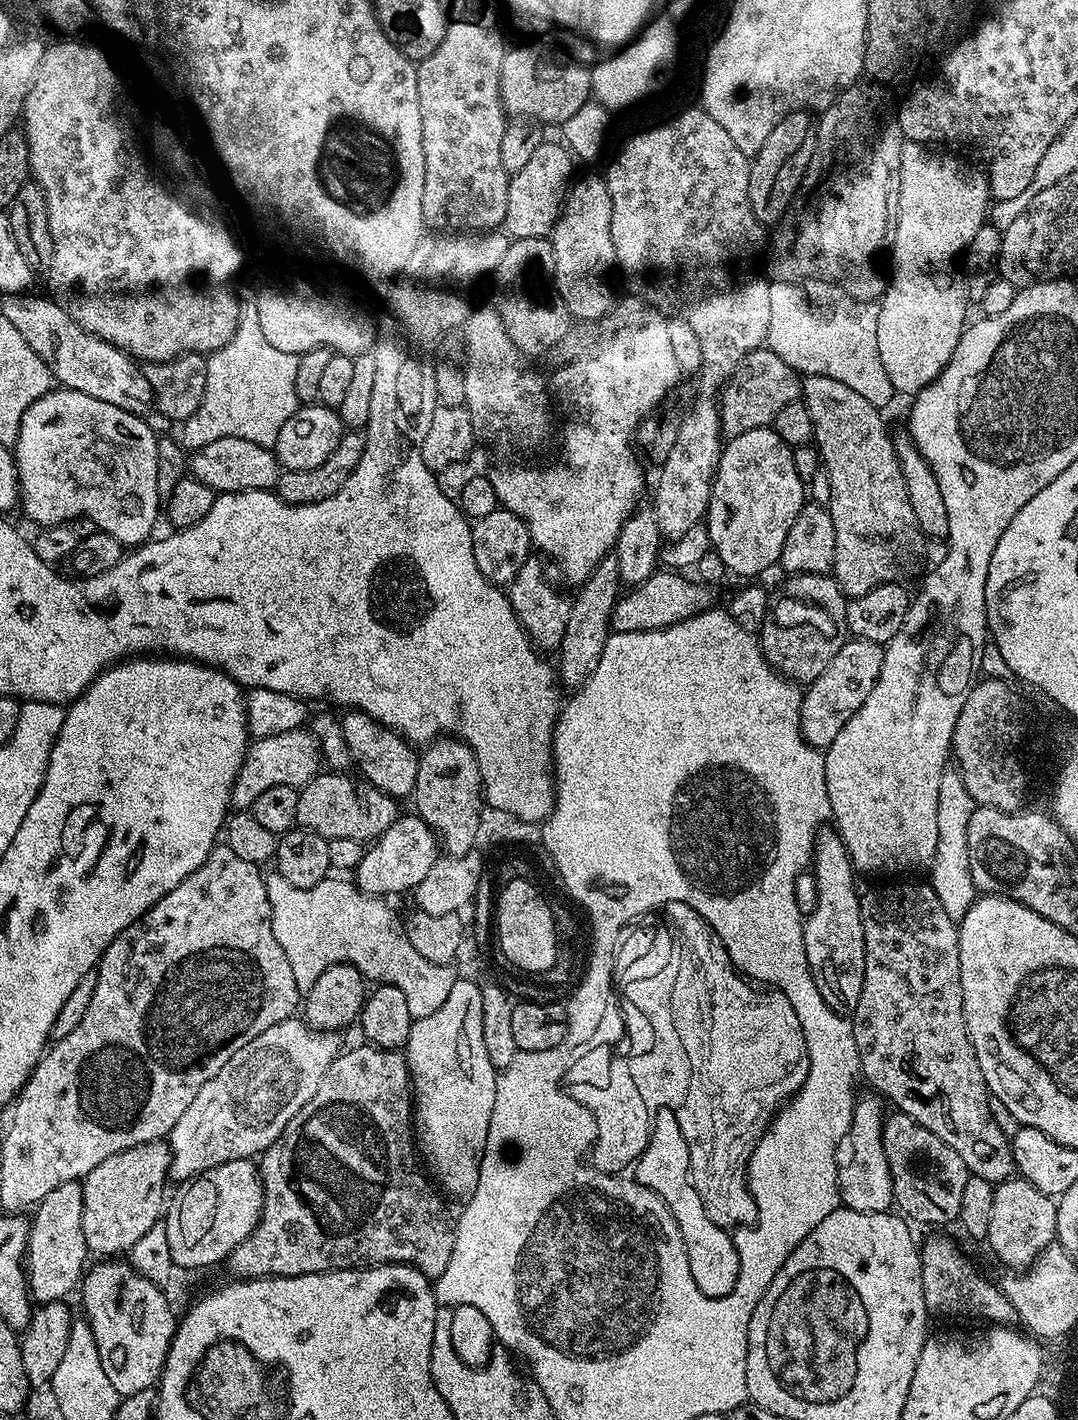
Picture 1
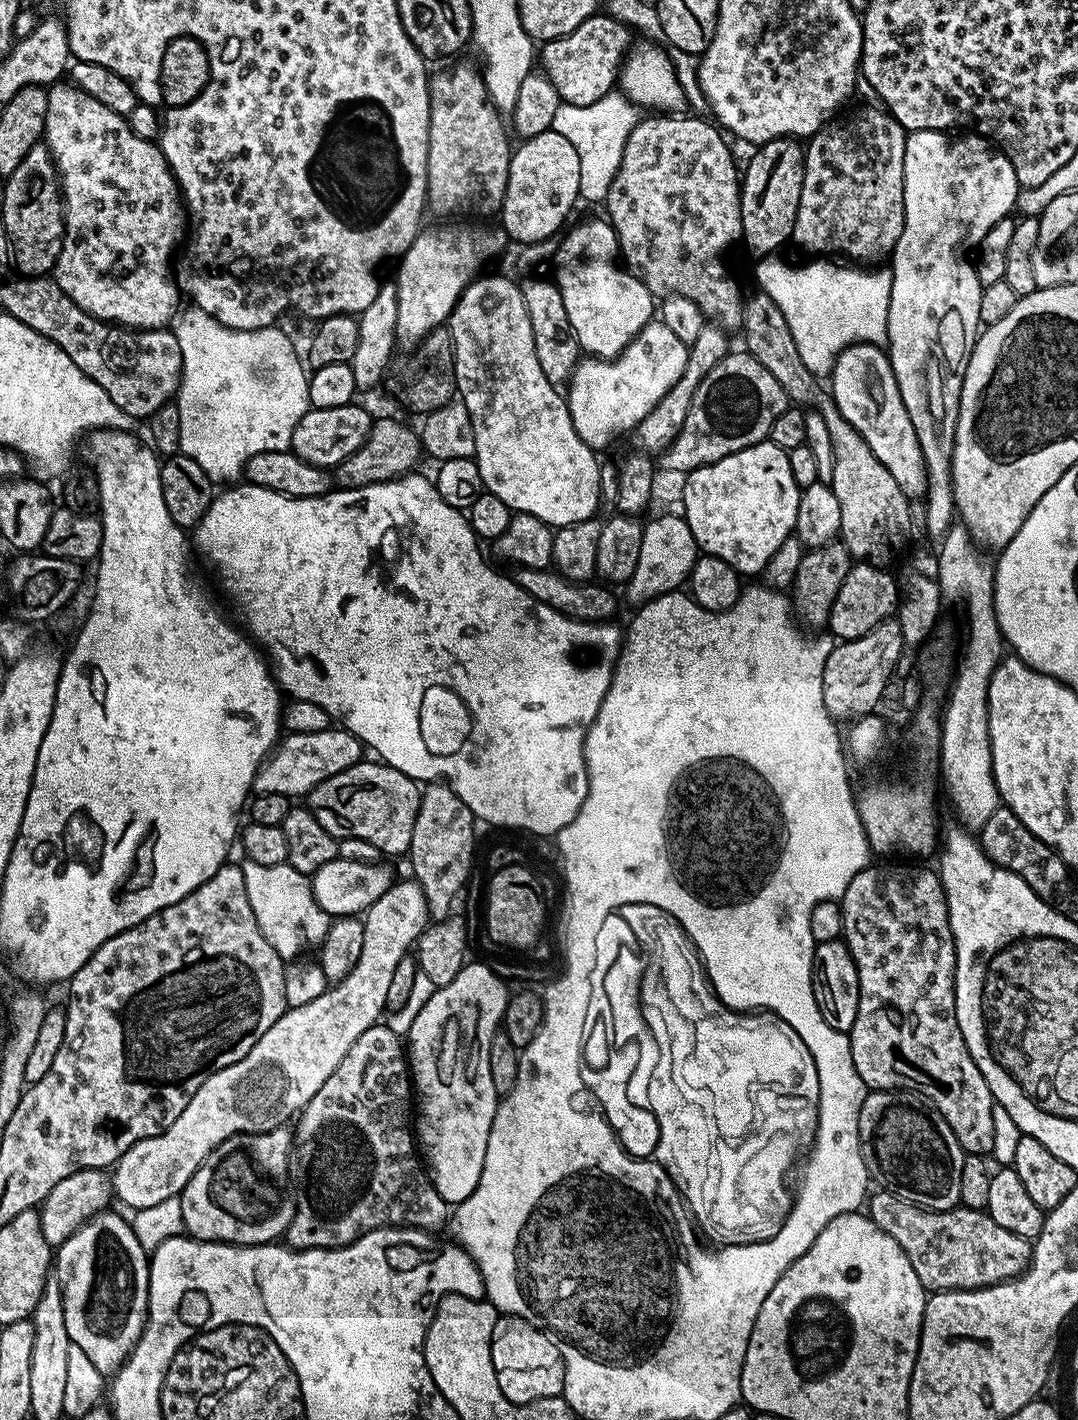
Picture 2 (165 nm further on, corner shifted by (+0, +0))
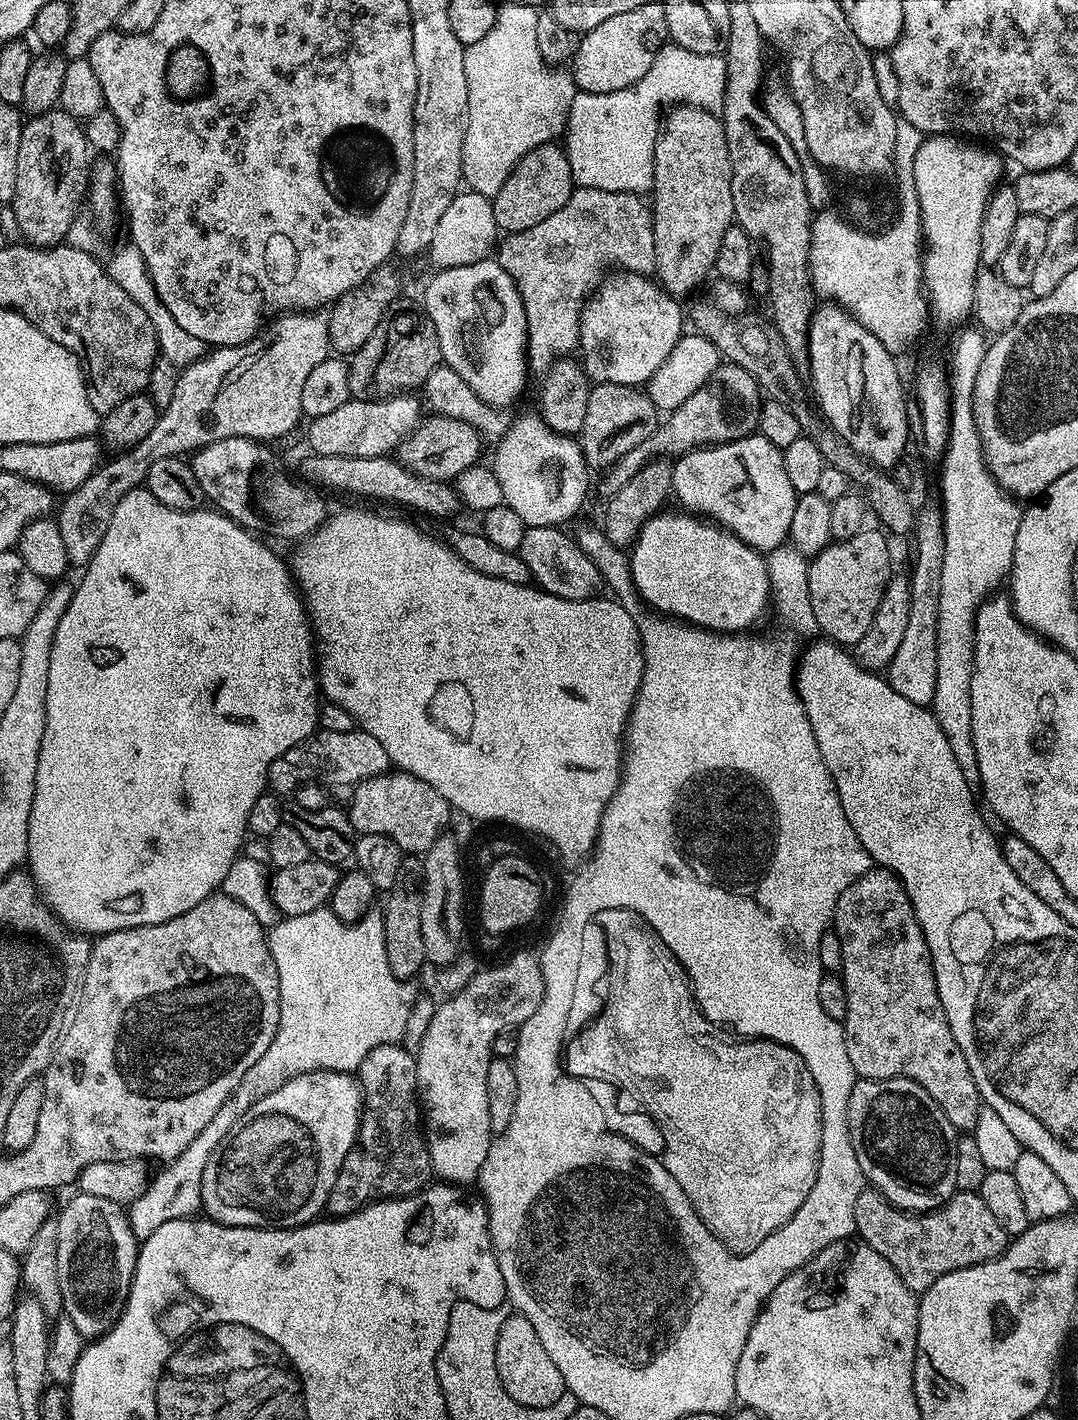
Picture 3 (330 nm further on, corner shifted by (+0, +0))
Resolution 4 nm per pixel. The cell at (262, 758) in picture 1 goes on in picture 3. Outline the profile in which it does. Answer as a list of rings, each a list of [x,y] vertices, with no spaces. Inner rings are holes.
[[[320,730],[279,756],[270,766],[268,782],[271,791],[276,794],[292,792],[299,784],[308,784],[311,780],[321,780],[324,784],[355,786],[366,778],[382,775],[389,768],[386,750],[378,743],[378,738],[374,738],[374,734],[359,730],[334,734]]]

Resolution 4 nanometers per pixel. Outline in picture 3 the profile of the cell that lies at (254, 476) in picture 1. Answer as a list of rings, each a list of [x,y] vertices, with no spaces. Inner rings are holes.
[[[308,454],[304,460],[304,476],[303,479],[309,485],[320,490],[333,488],[336,492],[349,492],[352,496],[366,496],[370,500],[386,500],[390,504],[401,504],[404,508],[425,512],[428,516],[452,516],[456,508],[461,507],[460,497],[456,495],[455,487],[451,483],[434,478],[422,478],[406,470],[406,466],[402,466],[399,459],[391,455],[350,458],[334,454],[325,456]]]

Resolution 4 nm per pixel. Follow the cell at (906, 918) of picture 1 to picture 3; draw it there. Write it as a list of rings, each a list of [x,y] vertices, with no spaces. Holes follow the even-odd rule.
[[[874,866],[862,874],[862,878],[846,886],[836,903],[834,931],[838,942],[842,942],[840,972],[846,990],[846,1018],[842,1022],[846,1054],[850,1054],[857,1077],[889,1080],[905,1076],[918,1082],[918,1086],[922,1086],[922,1090],[942,1106],[942,1114],[950,1118],[957,1133],[971,1133],[982,1105],[980,1091],[974,1082],[974,1074],[970,1074],[966,1054],[962,1054],[962,1046],[958,1046],[950,1030],[946,1010],[938,998],[938,986],[922,926],[918,926],[914,906],[896,873]]]

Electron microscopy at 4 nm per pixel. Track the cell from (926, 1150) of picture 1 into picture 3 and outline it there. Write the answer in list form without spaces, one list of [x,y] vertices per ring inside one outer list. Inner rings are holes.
[[[905,1076],[889,1080],[857,1079],[854,1090],[850,1090],[848,1125],[850,1126],[852,1149],[854,1154],[858,1154],[858,1166],[862,1166],[865,1181],[881,1196],[885,1196],[889,1204],[893,1204],[895,1208],[902,1208],[913,1214],[923,1214],[932,1211],[933,1208],[942,1208],[951,1196],[956,1195],[958,1191],[954,1178],[954,1158],[956,1157],[956,1137],[958,1135],[956,1127],[952,1125],[950,1118],[946,1118],[946,1114],[942,1114],[942,1106],[938,1106],[938,1102],[934,1102],[934,1098],[930,1098],[930,1094],[926,1094],[926,1090],[922,1090],[922,1086],[918,1086],[918,1082],[908,1080]]]

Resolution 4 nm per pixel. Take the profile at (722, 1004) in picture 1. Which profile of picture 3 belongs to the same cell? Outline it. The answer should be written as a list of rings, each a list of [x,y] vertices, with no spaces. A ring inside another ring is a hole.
[[[627,906],[623,908],[607,908],[604,915],[600,916],[600,923],[604,926],[604,931],[608,935],[608,944],[612,955],[612,996],[611,1004],[608,1004],[608,1011],[600,1017],[592,1032],[587,1032],[583,1040],[583,1047],[588,1057],[588,1062],[594,1064],[595,1069],[600,1073],[612,1076],[613,1080],[620,1080],[622,1084],[633,1089],[640,1095],[640,1100],[651,1108],[655,1116],[660,1116],[660,1124],[664,1124],[666,1142],[666,1154],[662,1158],[665,1170],[672,1168],[669,1172],[682,1186],[686,1198],[694,1206],[694,1210],[702,1218],[702,1222],[709,1230],[733,1254],[743,1254],[754,1250],[774,1230],[778,1230],[787,1220],[800,1209],[802,1202],[806,1202],[806,1194],[814,1190],[814,1178],[818,1174],[818,1162],[820,1161],[820,1151],[822,1150],[822,1110],[820,1109],[820,1095],[818,1086],[810,1074],[810,1070],[796,1051],[781,1044],[776,1044],[772,1040],[758,1040],[755,1038],[744,1038],[735,1044],[731,1039],[719,1043],[709,1033],[709,1025],[701,1019],[701,1012],[692,999],[692,990],[688,982],[688,977],[684,974],[684,968],[676,961],[672,951],[662,942],[657,942],[650,935],[647,925],[642,918],[631,915]],[[672,1144],[680,1144],[680,1152],[672,1152]]]

